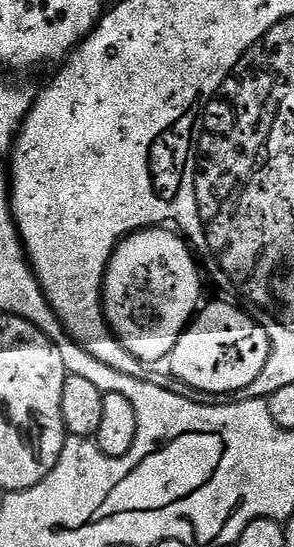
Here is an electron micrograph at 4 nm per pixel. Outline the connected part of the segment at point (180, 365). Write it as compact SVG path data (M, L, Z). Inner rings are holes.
M223 300L205 308L184 331L168 359L171 377L182 380L192 390L223 396L227 390L246 388L264 364L264 334L248 319L228 310Z

